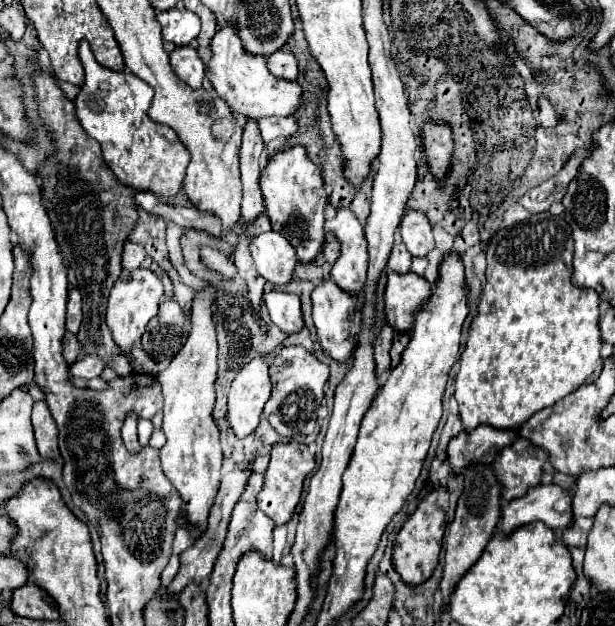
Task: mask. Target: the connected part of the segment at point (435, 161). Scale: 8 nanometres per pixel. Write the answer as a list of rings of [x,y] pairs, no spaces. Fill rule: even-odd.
[[[426,120],[426,124],[422,126],[422,132],[424,132],[426,158],[428,158],[430,172],[434,172],[434,176],[438,176],[438,178],[444,178],[448,172],[450,156],[452,156],[450,130],[444,124],[434,124],[434,122]]]

